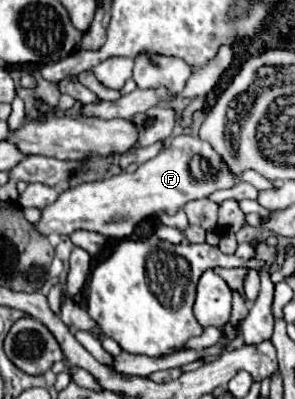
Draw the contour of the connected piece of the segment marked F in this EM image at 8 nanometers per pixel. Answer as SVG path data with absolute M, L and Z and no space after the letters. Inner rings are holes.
M179 135L171 139L157 157L141 163L133 173L123 171L115 177L81 183L63 191L53 205L41 211L41 221L35 227L45 235L71 235L85 229L121 241L131 237L141 221L161 213L175 215L185 203L209 197L213 191L227 189L233 183L233 175L225 169L225 165L221 165L221 157L207 141L191 135Z

